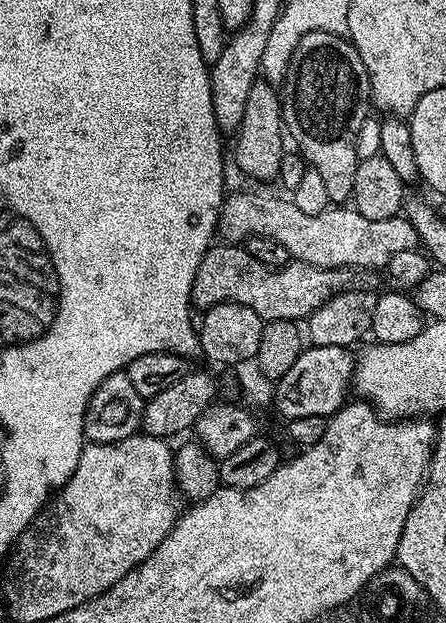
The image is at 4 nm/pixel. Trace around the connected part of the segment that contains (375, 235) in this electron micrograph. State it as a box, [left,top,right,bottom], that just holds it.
[217,191,419,271]

